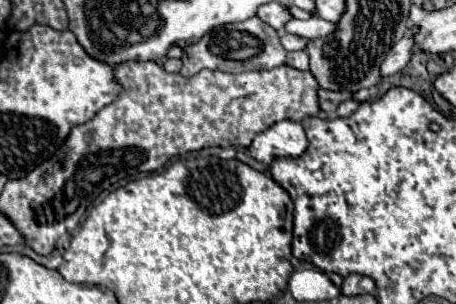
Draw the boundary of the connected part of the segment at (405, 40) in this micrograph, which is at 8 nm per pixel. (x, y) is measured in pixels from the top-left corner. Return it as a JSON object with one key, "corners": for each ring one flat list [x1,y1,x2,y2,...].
{"corners":[[411,26,405,36,389,50,385,62,381,64,381,76,391,76,399,70,403,70,403,66,409,62,413,48,415,48,415,34,417,34,417,26]]}

